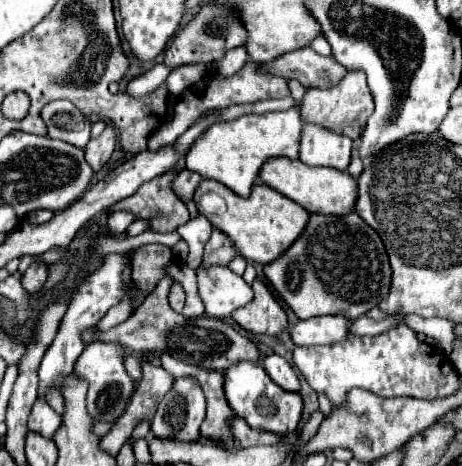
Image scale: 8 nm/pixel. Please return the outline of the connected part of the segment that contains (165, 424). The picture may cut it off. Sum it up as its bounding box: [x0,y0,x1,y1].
[150,379,206,441]

